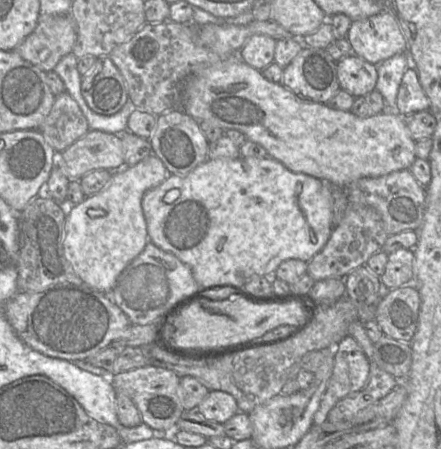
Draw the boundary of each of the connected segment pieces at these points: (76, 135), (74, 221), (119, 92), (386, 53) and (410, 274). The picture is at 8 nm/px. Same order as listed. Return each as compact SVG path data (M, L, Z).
M64 92L56 95L50 113L38 130L45 141L60 153L83 137L90 128L77 102Z
M151 154L131 167L113 171L109 183L99 192L87 196L80 204L64 208L64 255L75 273L88 286L110 293L117 278L137 257L149 241L142 210L144 193L159 186L171 174L163 162Z
M107 57L97 58L96 63L81 81L81 93L88 106L101 115L117 113L128 100L125 80L113 61Z
M381 12L352 21L346 39L352 53L377 65L400 53L407 53L407 40L393 12Z
M398 249L388 255L388 261L380 276L385 290L401 287L414 281L413 249Z

